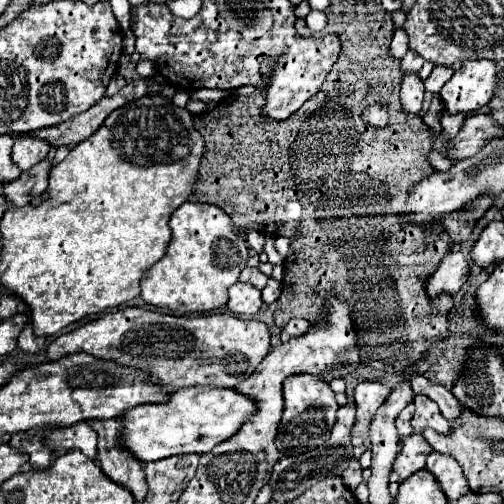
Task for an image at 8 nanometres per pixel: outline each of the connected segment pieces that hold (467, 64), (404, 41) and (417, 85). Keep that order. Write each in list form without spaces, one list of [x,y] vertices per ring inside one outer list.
[[[464,61],[440,91],[446,111],[476,113],[496,89],[496,61]]]
[[[396,29],[394,33],[394,39],[392,39],[392,45],[390,45],[390,53],[398,59],[404,57],[404,53],[408,51],[408,35],[404,29]]]
[[[404,73],[402,89],[400,89],[400,101],[402,101],[404,111],[420,113],[422,97],[424,97],[424,83],[418,77],[418,73]]]

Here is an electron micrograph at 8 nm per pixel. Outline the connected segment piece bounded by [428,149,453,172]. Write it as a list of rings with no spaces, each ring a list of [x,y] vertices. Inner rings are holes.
[[[435,149],[428,154],[428,161],[430,161],[432,166],[440,172],[449,170],[453,165],[450,160],[444,158],[440,153],[437,153]]]

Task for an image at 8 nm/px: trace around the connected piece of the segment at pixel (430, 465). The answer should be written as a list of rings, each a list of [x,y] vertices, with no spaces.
[[[432,451],[428,455],[426,469],[440,481],[440,485],[450,501],[456,501],[470,493],[470,487],[462,475],[462,469],[450,455],[440,455],[438,451]]]

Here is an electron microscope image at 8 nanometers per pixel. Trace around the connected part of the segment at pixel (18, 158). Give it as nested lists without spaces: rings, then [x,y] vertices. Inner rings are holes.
[[[30,133],[18,135],[14,139],[14,147],[12,147],[12,161],[22,169],[30,169],[32,165],[40,163],[50,151],[50,143],[44,143],[44,139],[36,139]]]

